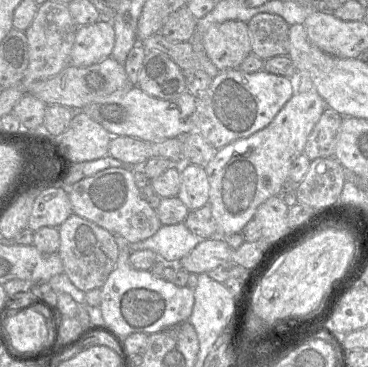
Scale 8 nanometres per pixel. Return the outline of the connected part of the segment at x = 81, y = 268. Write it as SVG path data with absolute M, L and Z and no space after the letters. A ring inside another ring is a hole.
M74 213L58 229L60 234L58 255L70 281L85 293L102 288L119 257L114 234Z

